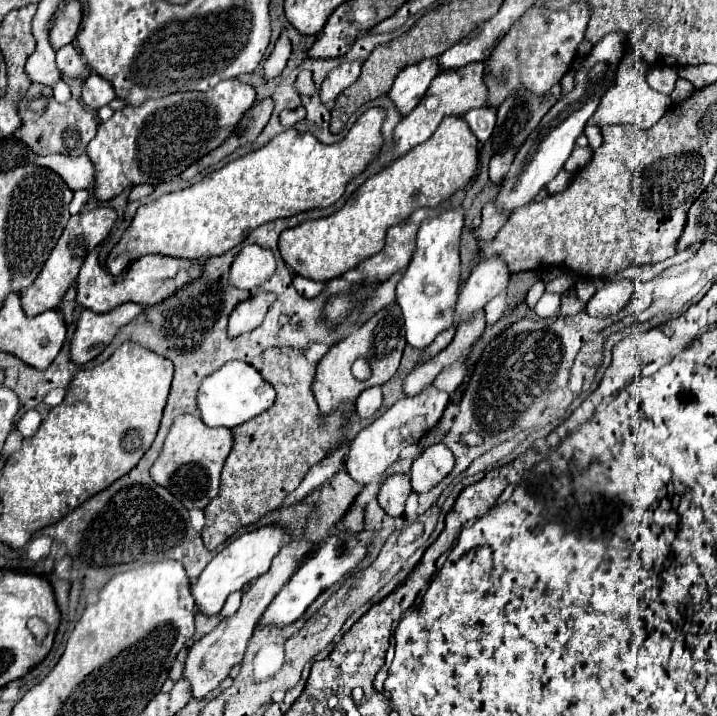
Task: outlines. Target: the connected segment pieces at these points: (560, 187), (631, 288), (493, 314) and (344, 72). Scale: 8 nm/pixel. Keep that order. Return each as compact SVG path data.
M561 170L551 182L549 182L549 194L557 194L557 192L563 192L571 182L571 174L567 170Z
M615 280L615 282L605 282L603 288L599 288L593 298L587 302L585 312L589 316L613 316L621 312L633 298L635 292L635 282L633 280Z
M503 294L503 296L493 298L493 300L485 306L485 318L487 318L487 320L499 320L499 318L505 314L507 306L509 306L509 296Z
M357 60L341 64L337 70L331 70L331 74L325 78L321 86L321 102L327 104L329 100L335 100L345 88L349 88L359 78L361 64Z

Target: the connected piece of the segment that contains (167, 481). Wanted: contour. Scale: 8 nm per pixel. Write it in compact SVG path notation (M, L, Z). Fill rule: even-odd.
M191 414L179 416L173 420L165 446L157 462L151 466L151 478L159 486L165 486L175 498L179 498L187 510L193 508L205 510L205 506L219 494L221 468L231 448L233 448L231 430L209 428L203 424L199 416L191 416Z

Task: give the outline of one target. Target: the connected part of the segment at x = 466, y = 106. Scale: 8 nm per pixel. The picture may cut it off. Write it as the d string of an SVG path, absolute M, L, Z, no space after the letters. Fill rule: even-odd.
M475 62L469 66L463 66L461 70L443 70L429 86L425 98L419 102L419 106L405 116L399 126L395 128L395 156L407 154L417 144L425 142L441 124L445 116L463 116L471 108L485 106L487 98L487 86L485 86L485 64Z

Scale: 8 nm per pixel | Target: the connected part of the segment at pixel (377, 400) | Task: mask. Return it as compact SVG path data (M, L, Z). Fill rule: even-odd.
M373 386L373 388L365 390L365 392L361 392L361 396L357 398L357 410L355 410L355 414L361 420L367 420L367 418L371 418L381 408L381 402L383 402L381 388Z

